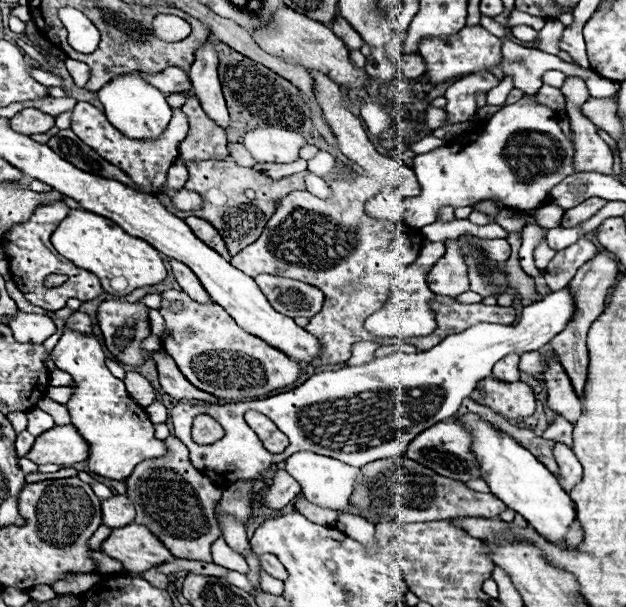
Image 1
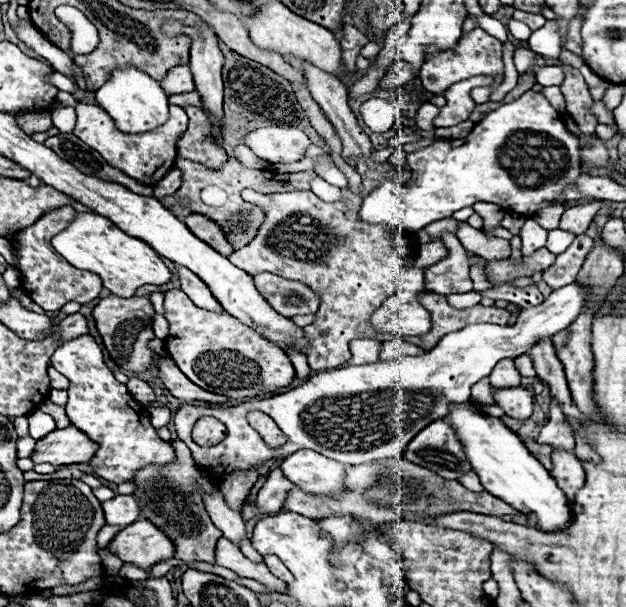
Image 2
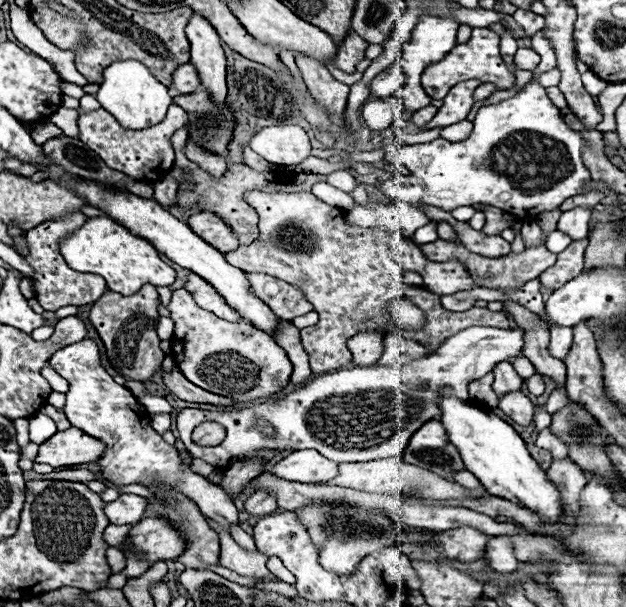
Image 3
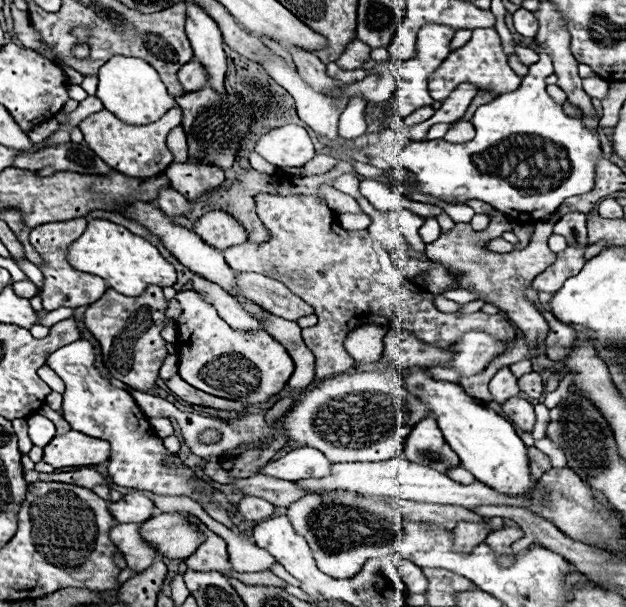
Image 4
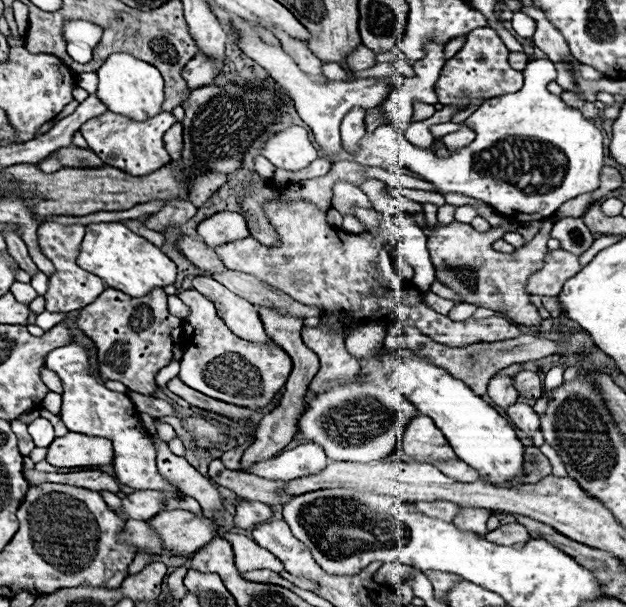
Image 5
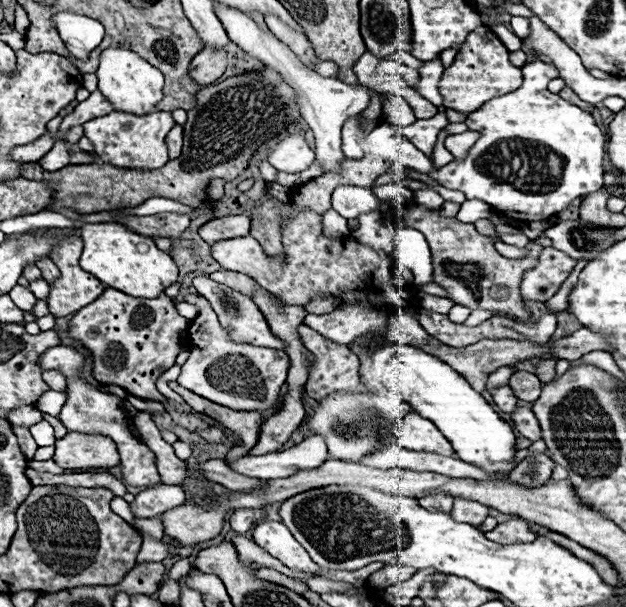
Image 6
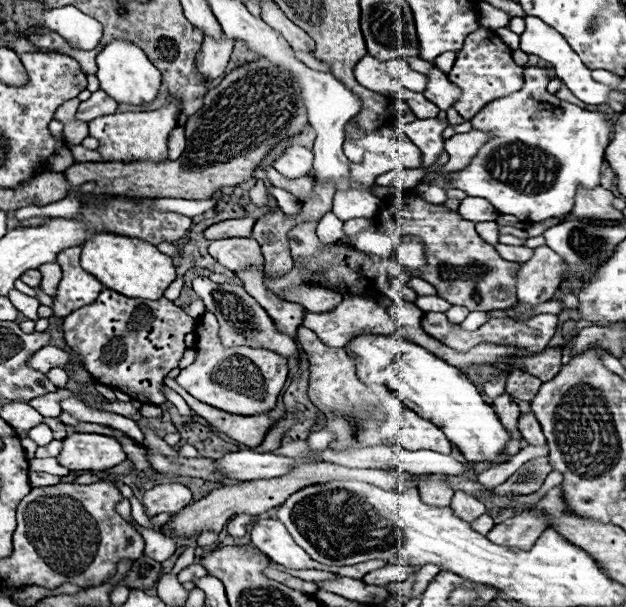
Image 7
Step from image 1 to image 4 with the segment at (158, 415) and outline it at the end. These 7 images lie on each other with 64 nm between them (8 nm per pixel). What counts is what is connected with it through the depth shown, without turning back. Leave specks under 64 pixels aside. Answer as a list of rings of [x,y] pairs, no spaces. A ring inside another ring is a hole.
[[[150,418],[150,424],[152,424],[154,432],[156,432],[160,438],[166,438],[166,436],[170,436],[170,434],[174,432],[174,428],[172,428],[172,424],[170,424],[168,418]]]

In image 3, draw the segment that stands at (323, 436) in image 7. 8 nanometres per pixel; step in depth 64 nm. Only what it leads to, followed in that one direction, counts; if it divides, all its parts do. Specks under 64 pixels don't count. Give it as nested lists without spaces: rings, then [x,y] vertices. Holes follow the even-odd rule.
[[[296,450],[272,468],[272,474],[290,482],[326,484],[338,476],[338,464],[316,450]]]

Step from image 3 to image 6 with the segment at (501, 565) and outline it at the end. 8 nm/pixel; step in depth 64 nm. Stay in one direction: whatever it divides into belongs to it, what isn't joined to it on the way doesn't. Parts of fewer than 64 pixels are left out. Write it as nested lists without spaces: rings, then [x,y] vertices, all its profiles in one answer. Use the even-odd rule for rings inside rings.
[[[512,518],[504,524],[498,524],[494,530],[486,532],[486,538],[494,540],[496,544],[524,544],[536,540],[534,532],[528,528],[528,522],[522,518]]]

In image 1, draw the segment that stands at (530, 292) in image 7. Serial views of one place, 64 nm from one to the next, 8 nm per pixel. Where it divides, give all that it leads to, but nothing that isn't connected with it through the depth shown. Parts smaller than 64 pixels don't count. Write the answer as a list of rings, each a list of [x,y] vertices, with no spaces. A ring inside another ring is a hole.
[[[580,238],[576,244],[556,252],[554,260],[544,270],[546,284],[552,292],[562,290],[568,286],[568,282],[574,278],[576,270],[590,260],[590,256],[596,256],[596,246],[588,238]]]

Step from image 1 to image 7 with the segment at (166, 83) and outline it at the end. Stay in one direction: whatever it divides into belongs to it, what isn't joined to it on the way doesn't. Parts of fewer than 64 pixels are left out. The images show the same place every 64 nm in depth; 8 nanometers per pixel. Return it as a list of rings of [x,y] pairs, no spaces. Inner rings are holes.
[[[204,38],[202,50],[196,56],[198,74],[202,74],[206,80],[220,78],[226,70],[232,48],[234,48],[234,40],[230,40],[230,38],[224,38],[224,40]]]

